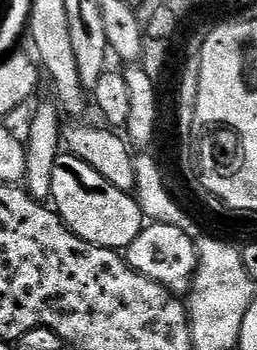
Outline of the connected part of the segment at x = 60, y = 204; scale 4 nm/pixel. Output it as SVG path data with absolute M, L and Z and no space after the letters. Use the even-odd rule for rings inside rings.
M68 151L62 152L53 164L51 179L49 180L48 196L53 197L52 208L58 217L75 236L81 237L89 245L97 245L101 249L115 249L124 251L129 248L143 228L143 214L132 192L124 193L118 187L112 186L99 172L88 166L83 159L79 159Z

